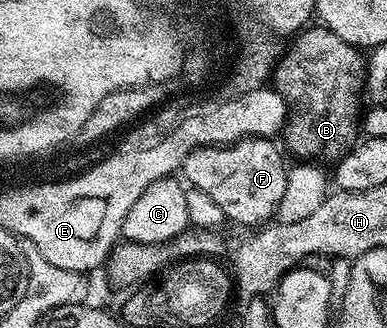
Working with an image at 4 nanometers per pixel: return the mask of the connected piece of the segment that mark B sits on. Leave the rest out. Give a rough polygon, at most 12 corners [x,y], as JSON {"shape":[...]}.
{"shape":[[304,27],[274,68],[286,151],[335,162],[357,143],[365,56]]}

